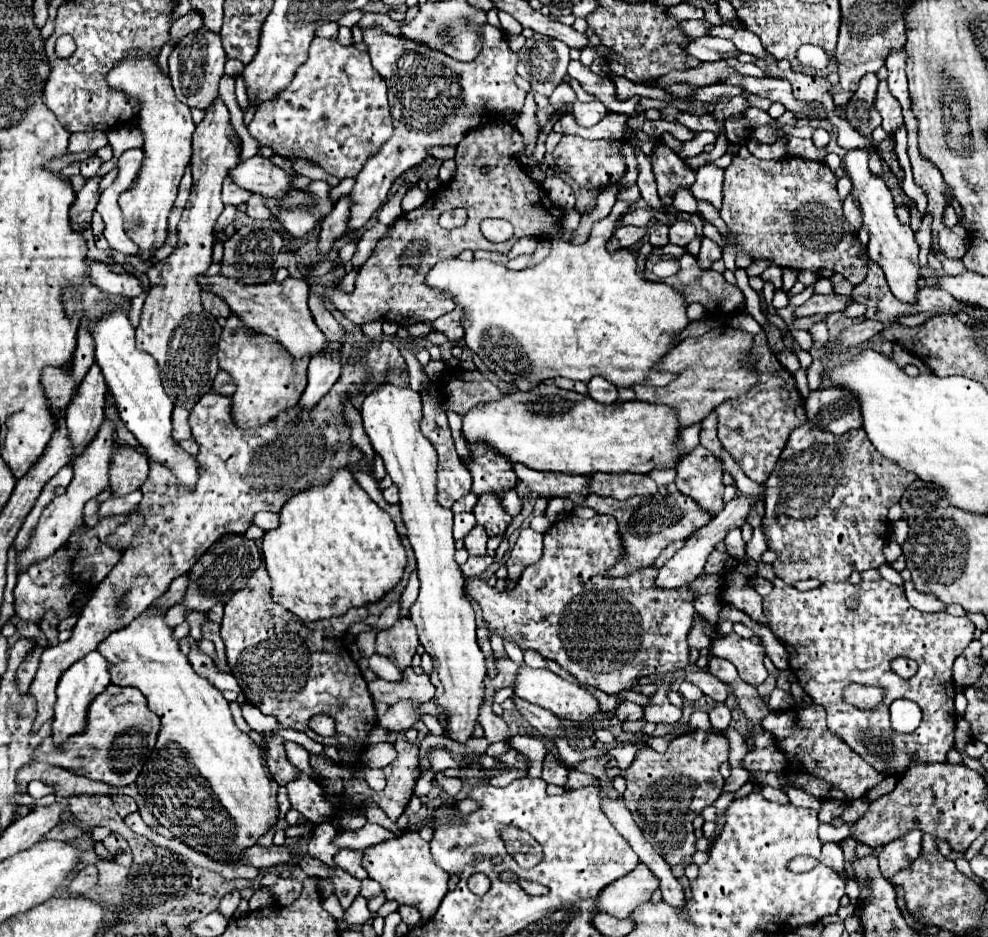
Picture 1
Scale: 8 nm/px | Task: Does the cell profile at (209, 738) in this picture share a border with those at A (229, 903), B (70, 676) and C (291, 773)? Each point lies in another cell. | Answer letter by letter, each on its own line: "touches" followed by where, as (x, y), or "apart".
A: apart
B: touches (106, 663)
C: touches (269, 769)

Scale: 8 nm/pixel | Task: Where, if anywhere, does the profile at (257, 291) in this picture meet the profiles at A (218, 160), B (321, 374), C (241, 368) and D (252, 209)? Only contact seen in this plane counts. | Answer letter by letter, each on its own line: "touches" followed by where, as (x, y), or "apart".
A: touches (197, 281)
B: touches (321, 349)
C: touches (270, 336)
D: apart

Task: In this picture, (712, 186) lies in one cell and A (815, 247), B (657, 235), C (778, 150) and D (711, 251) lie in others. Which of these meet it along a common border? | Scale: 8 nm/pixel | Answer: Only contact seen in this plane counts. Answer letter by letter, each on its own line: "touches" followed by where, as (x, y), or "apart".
A: touches (722, 190)
B: apart
C: apart
D: apart

